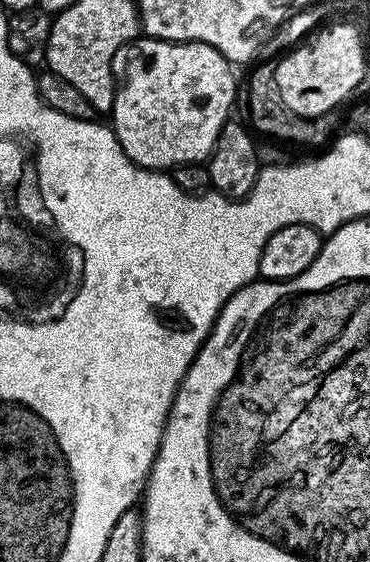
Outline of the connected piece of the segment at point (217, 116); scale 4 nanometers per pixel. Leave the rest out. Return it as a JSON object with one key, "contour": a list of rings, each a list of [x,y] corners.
{"contour":[[[142,37],[133,44],[130,50],[120,50],[114,58],[115,68],[122,69],[122,66],[126,63],[126,76],[124,76],[123,79],[121,76],[120,82],[117,84],[114,93],[114,109],[112,112],[112,118],[114,118],[112,130],[115,137],[120,141],[124,153],[128,153],[128,157],[136,165],[146,167],[149,171],[161,171],[163,173],[169,172],[171,169],[179,167],[180,165],[188,165],[189,163],[205,164],[207,160],[209,160],[211,153],[214,152],[214,146],[220,137],[220,133],[224,129],[224,125],[231,118],[230,110],[234,107],[235,68],[219,51],[203,43],[167,43],[164,39]]]}

